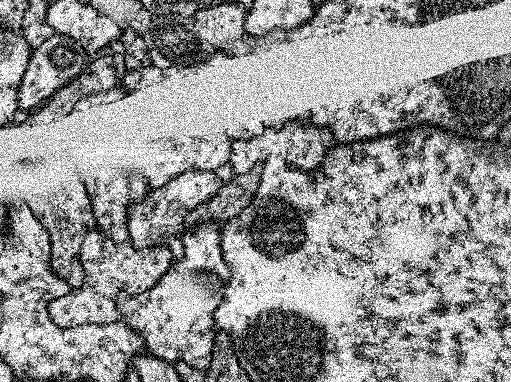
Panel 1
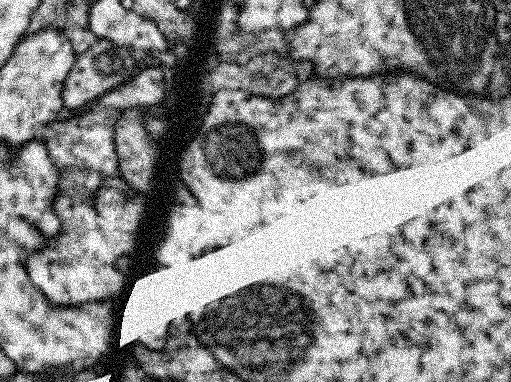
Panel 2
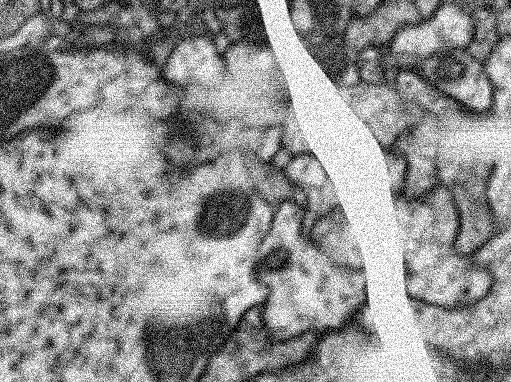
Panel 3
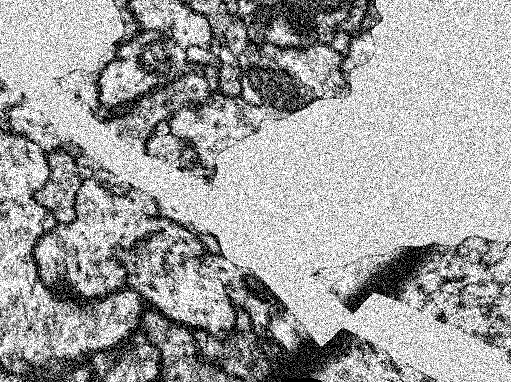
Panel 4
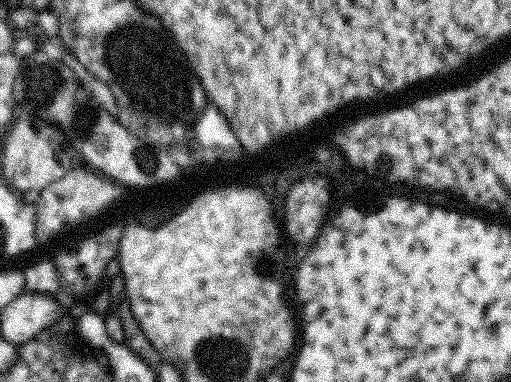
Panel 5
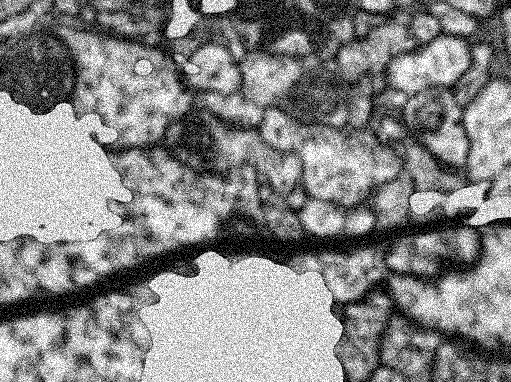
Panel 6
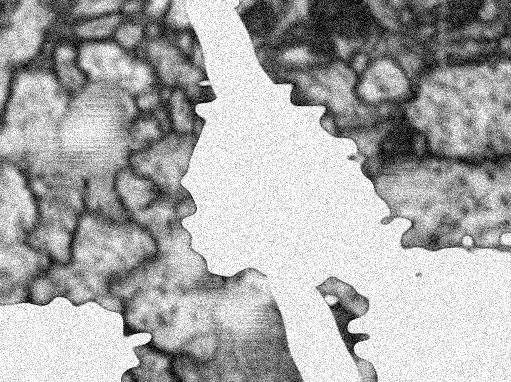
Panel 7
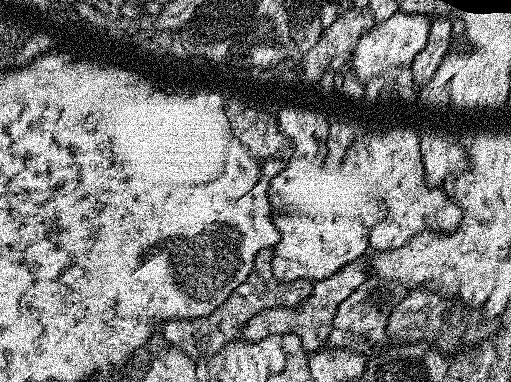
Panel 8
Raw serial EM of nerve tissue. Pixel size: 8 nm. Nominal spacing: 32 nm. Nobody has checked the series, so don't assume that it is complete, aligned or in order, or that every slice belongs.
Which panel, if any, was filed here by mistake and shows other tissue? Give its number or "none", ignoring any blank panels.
5

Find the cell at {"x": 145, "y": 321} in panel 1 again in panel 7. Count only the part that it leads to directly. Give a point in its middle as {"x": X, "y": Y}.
{"x": 168, "y": 303}

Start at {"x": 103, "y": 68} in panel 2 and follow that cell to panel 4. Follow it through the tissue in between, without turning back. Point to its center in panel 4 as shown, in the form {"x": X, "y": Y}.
{"x": 150, "y": 62}

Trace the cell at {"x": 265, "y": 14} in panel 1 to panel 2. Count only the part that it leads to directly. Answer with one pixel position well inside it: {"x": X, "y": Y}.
{"x": 276, "y": 8}

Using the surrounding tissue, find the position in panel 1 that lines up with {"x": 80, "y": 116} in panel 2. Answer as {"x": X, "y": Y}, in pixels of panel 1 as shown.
{"x": 33, "y": 114}

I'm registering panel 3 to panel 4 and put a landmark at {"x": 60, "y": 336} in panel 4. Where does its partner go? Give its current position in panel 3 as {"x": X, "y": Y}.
{"x": 467, "y": 326}

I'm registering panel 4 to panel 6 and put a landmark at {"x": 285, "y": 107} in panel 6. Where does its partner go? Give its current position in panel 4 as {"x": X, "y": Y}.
{"x": 301, "y": 95}

